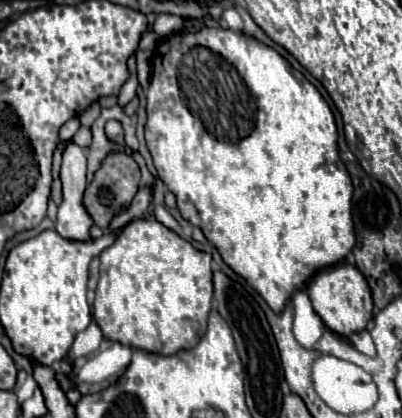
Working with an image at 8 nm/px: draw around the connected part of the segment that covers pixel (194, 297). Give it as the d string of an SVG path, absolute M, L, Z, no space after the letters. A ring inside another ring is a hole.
M136 218L118 232L114 244L98 258L100 280L94 298L94 320L102 328L104 338L170 356L176 348L192 348L192 344L204 336L212 302L212 256L208 252L196 250L188 240L180 238L154 218Z

